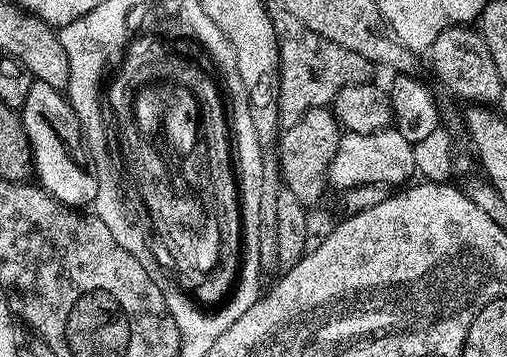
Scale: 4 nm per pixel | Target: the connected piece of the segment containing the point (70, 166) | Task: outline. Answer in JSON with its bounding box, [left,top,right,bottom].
[21,80,97,207]

